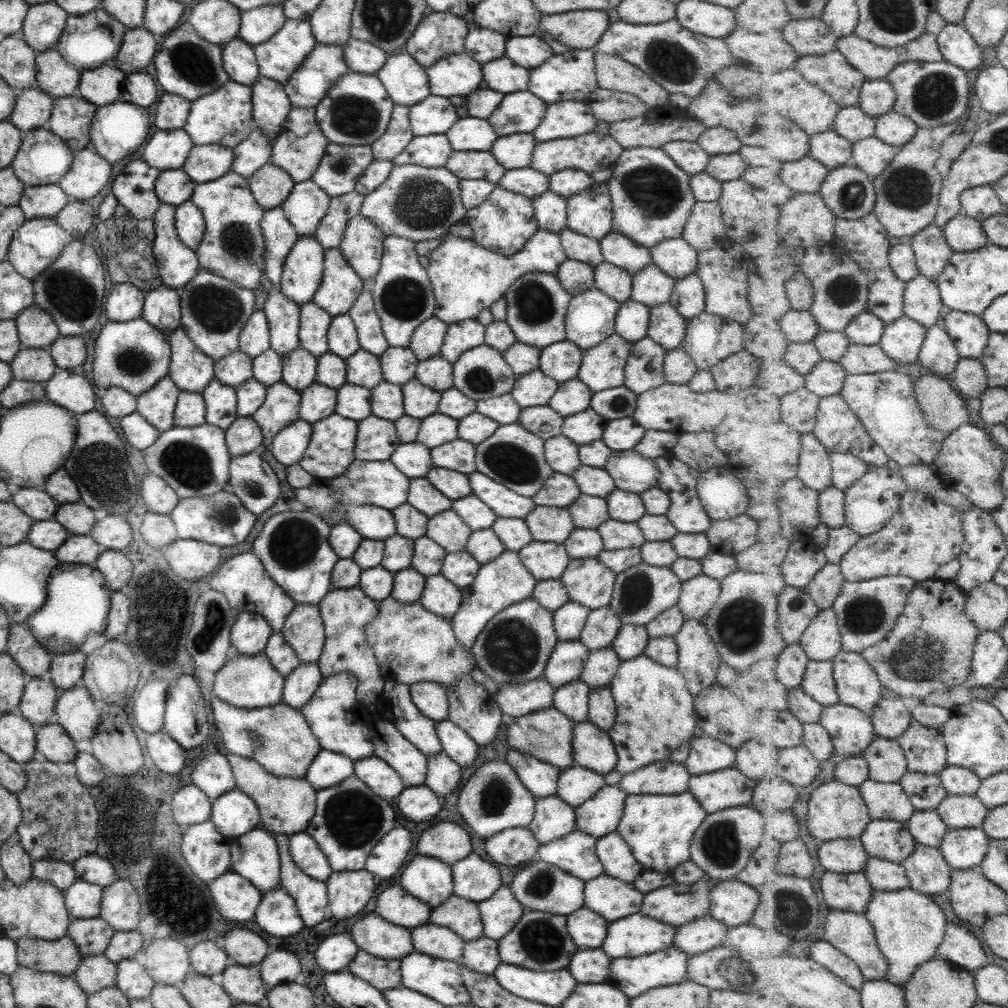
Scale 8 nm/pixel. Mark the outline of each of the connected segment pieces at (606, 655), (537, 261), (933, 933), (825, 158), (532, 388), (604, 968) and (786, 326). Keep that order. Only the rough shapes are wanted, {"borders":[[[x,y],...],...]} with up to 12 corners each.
{"borders":[[[611,648],[591,651],[579,680],[607,687],[620,662]],[[555,233],[503,256],[448,236],[426,270],[434,317],[475,319],[527,272],[556,274]],[[911,887],[875,891],[864,913],[904,986],[938,956],[947,918]],[[831,130],[812,136],[810,156],[830,169],[854,159],[854,142]],[[539,368],[516,377],[519,408],[545,406],[558,382]],[[599,948],[575,952],[567,964],[581,984],[607,982],[611,958]],[[792,309],[779,320],[791,343],[822,331],[811,311]]]}

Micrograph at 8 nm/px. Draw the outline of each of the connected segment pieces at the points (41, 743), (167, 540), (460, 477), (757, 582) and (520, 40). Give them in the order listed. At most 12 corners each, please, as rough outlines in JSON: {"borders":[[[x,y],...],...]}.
{"borders":[[[59,724],[34,729],[36,752],[49,762],[73,762],[73,740]],[[149,511],[140,533],[150,547],[177,539],[169,515]],[[432,466],[424,477],[454,501],[472,494],[466,475]],[[737,569],[702,620],[721,663],[744,673],[787,642],[780,570]],[[537,34],[506,40],[505,58],[528,70],[551,56]]]}

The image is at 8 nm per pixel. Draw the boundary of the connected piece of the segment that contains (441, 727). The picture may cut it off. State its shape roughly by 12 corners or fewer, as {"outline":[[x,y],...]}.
{"outline":[[447,720],[435,730],[442,753],[469,766],[479,746]]}

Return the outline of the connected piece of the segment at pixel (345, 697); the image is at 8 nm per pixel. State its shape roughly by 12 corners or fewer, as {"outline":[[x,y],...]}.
{"outline":[[323,677],[298,710],[321,749],[371,756],[357,680]]}

